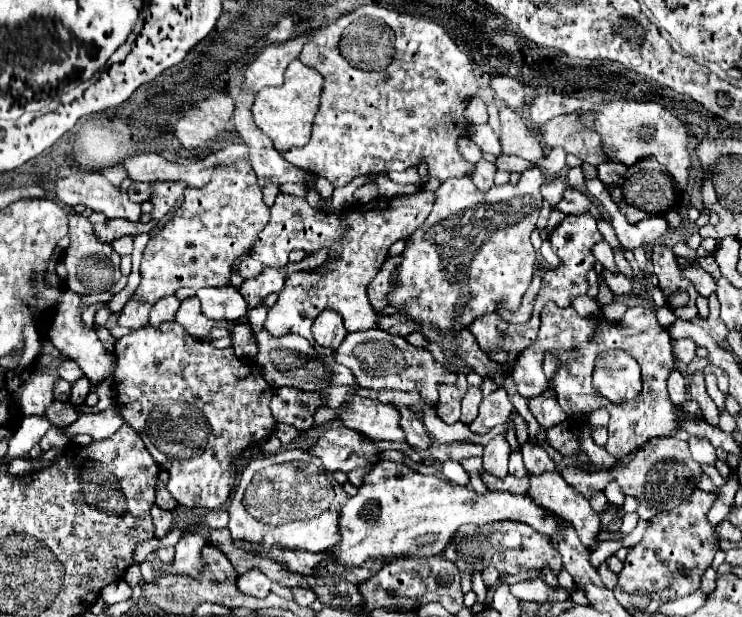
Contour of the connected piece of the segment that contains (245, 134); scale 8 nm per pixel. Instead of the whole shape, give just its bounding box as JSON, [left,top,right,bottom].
[234,91,308,189]

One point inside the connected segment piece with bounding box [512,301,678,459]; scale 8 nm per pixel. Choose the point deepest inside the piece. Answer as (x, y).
(577, 341)

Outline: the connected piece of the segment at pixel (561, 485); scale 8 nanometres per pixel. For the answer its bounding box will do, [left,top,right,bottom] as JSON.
[528,473,600,549]

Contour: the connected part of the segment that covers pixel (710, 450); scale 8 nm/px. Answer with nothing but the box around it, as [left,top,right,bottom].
[690,435,716,463]

